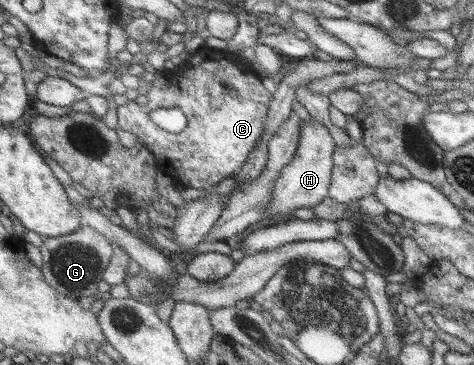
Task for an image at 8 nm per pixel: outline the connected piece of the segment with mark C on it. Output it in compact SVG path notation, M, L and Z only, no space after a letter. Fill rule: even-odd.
M203 46L201 50L199 50L199 52L193 56L185 56L184 61L185 62L183 64L177 66L174 70L167 72L162 71L163 75L167 79L166 84L163 84L163 82L160 82L158 79L155 80L154 84L149 86L150 92L148 93L146 99L137 99L118 108L118 117L120 118L119 128L127 130L127 132L132 132L137 137L140 137L146 147L151 149L153 154L157 156L158 168L171 177L175 183L178 182L182 186L199 189L201 191L209 190L211 185L221 184L221 182L223 182L223 180L226 178L235 177L235 175L241 174L245 165L249 163L249 157L252 155L252 152L254 152L254 150L260 146L260 142L264 139L264 136L266 136L265 121L267 121L269 110L271 110L274 94L273 92L269 92L269 90L267 90L267 86L263 84L263 75L258 70L250 68L248 62L245 59L243 59L241 56L232 55L228 50L211 50L209 47ZM161 108L179 108L180 110L183 110L183 112L187 114L187 118L189 118L189 125L187 125L187 128L181 132L181 134L175 134L165 130L164 128L161 128L159 125L156 125L155 122L151 120L151 113Z

